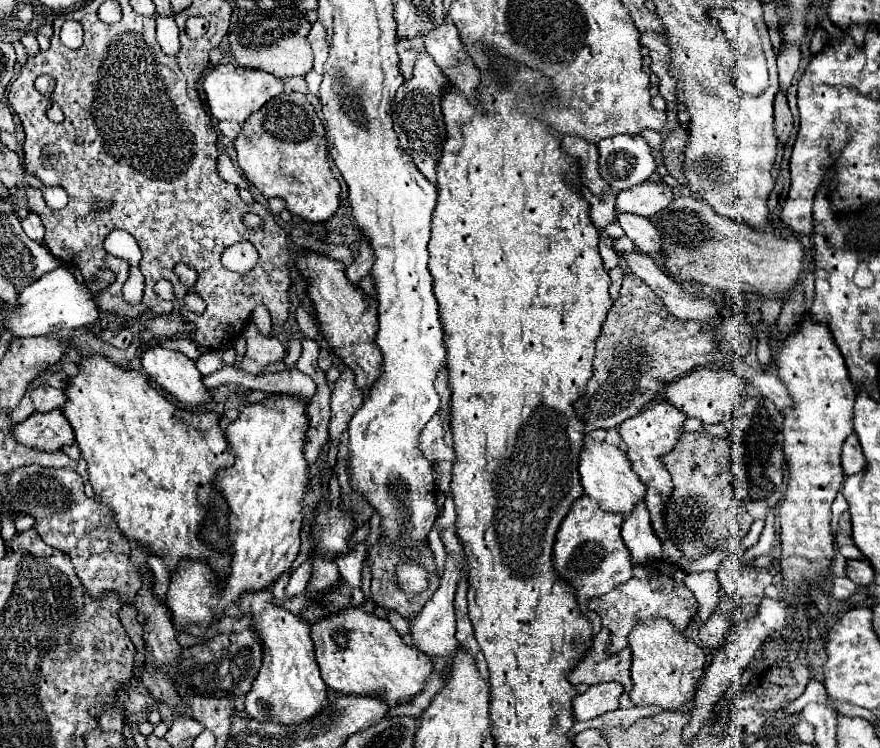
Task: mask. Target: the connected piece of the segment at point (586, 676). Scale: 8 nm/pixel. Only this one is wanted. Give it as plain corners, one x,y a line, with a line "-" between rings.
605,628
595,636
593,648
585,654
581,664
569,674
571,684
601,684
601,682
619,682
623,684
625,692
631,692
631,650
623,648
613,656
607,654
609,646
609,632

